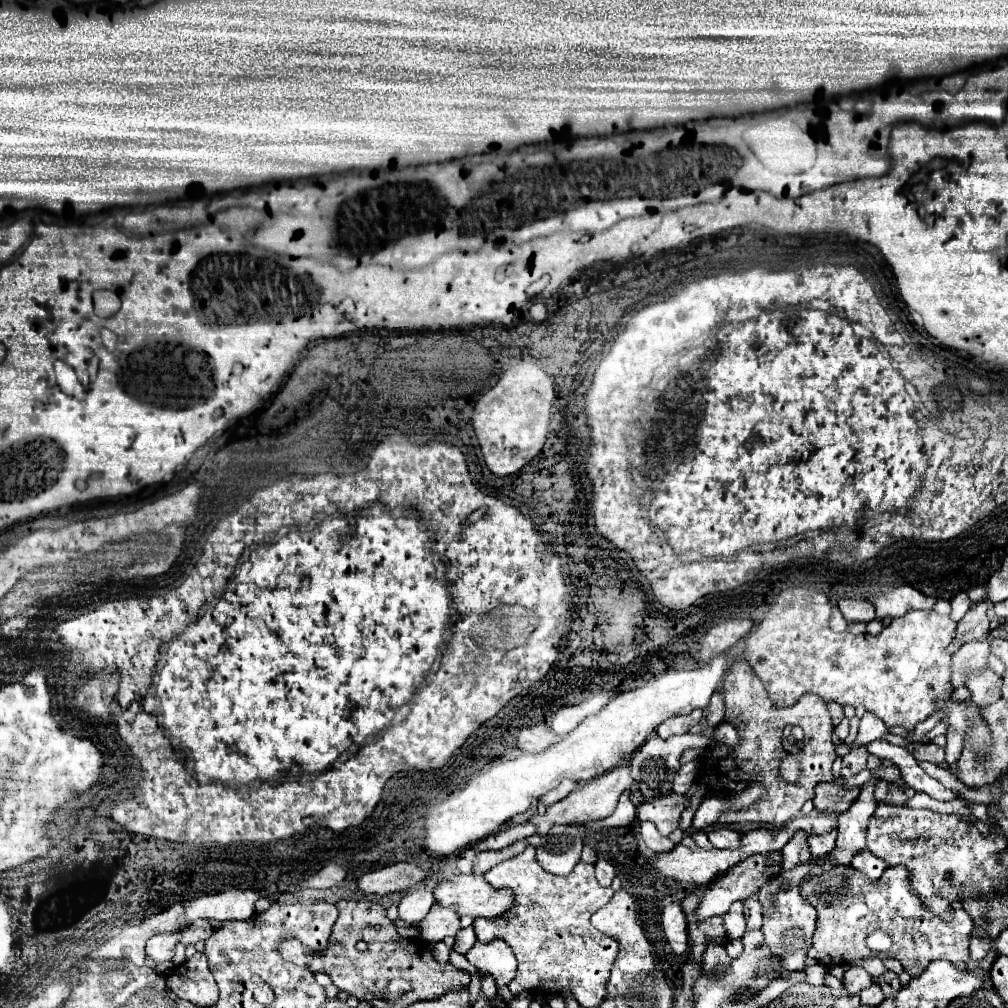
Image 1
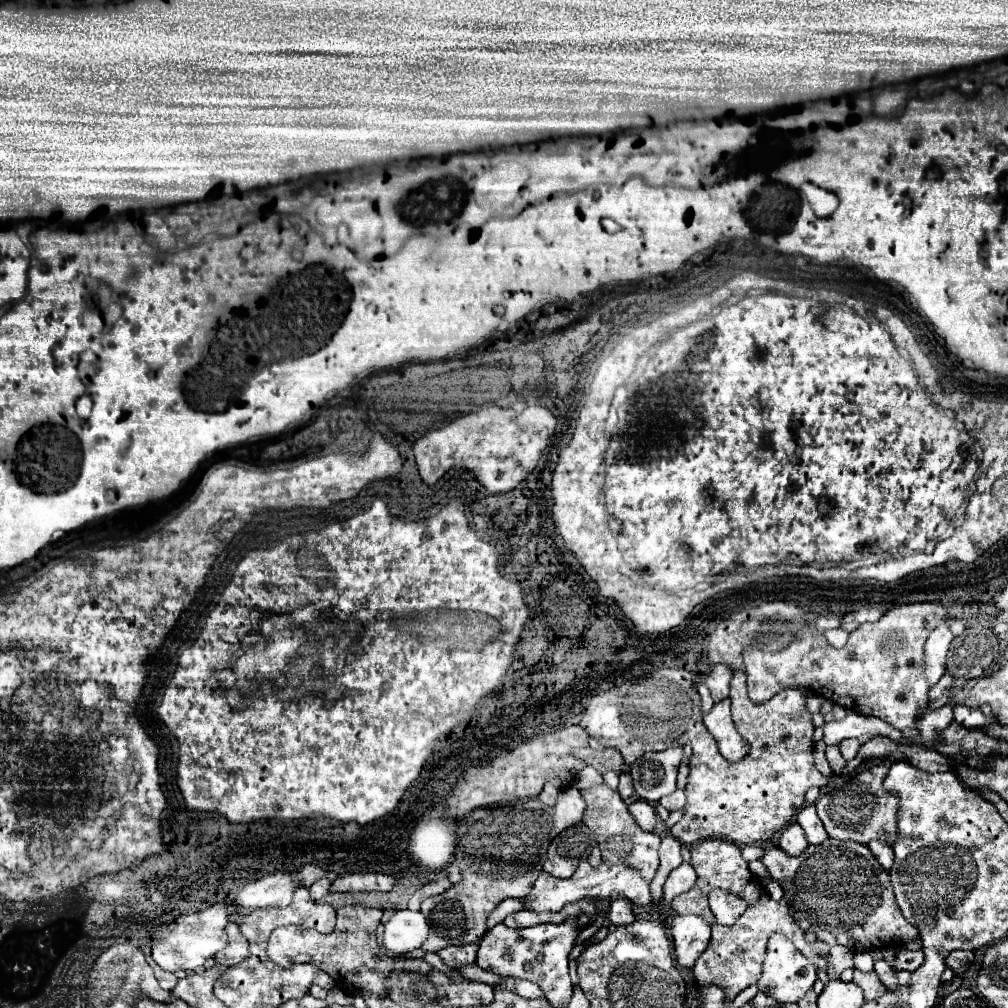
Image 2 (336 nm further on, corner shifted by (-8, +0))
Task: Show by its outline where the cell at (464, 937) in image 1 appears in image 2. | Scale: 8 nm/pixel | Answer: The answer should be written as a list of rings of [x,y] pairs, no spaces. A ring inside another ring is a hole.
[[[466,944],[466,946],[448,946],[438,950],[438,956],[444,960],[446,966],[450,968],[460,968],[474,964],[478,952],[478,944]]]

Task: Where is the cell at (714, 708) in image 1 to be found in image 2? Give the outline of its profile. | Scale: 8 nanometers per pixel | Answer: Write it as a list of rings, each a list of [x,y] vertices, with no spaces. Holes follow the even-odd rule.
[[[716,664],[712,668],[712,672],[706,678],[706,686],[710,688],[710,694],[714,698],[714,702],[720,702],[724,698],[728,698],[730,692],[730,680],[732,680],[732,670],[724,664]]]

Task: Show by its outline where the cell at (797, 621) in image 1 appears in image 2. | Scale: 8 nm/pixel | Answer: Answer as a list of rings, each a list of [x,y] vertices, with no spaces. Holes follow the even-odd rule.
[[[938,602],[908,603],[900,606],[900,610],[896,608],[886,610],[878,622],[862,624],[858,630],[850,634],[848,644],[840,650],[828,646],[814,626],[802,628],[802,632],[798,632],[796,638],[782,652],[776,652],[776,654],[762,652],[760,648],[750,646],[744,650],[744,664],[748,674],[748,696],[754,702],[764,702],[784,688],[806,686],[810,692],[816,692],[824,696],[826,700],[838,706],[844,706],[856,714],[874,716],[892,724],[896,730],[902,732],[902,738],[906,742],[912,742],[918,736],[918,730],[914,724],[918,716],[922,714],[922,710],[928,706],[928,690],[930,690],[924,676],[924,660],[922,660],[924,642],[930,636],[930,632],[946,620],[948,620],[948,612]]]

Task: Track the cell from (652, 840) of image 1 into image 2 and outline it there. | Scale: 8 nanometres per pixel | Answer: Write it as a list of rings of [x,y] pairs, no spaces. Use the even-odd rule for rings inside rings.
[[[636,800],[636,802],[632,802],[632,804],[628,806],[628,810],[630,810],[632,818],[636,820],[636,824],[638,824],[642,830],[652,832],[652,830],[656,828],[658,814],[656,814],[656,810],[654,810],[652,804],[648,804],[648,802],[644,802],[644,800]]]

